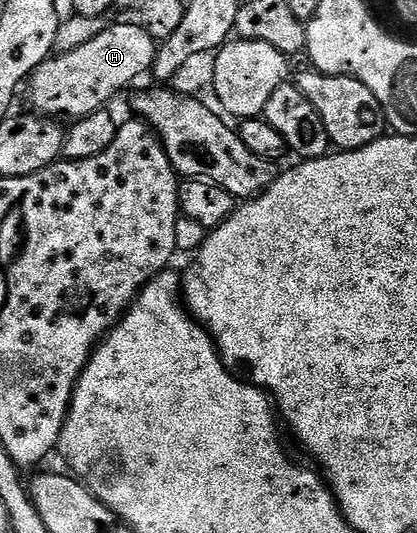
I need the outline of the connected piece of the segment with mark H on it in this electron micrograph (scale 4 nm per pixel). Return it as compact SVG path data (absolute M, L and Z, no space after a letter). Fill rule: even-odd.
M130 22L107 25L95 38L88 40L88 44L80 44L80 48L72 52L55 53L34 70L28 79L30 102L34 105L31 107L43 116L61 116L66 120L88 116L100 109L98 101L102 94L110 98L132 85L141 74L149 75L155 53L156 40L142 25L134 23L133 26ZM82 86L90 102L82 102Z

